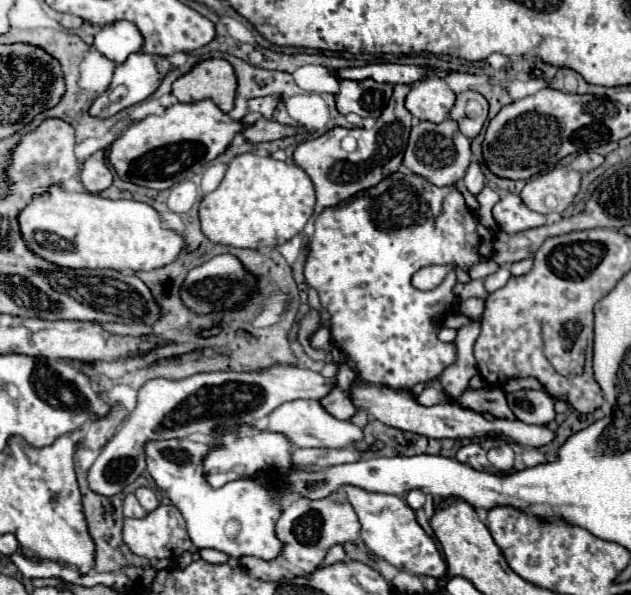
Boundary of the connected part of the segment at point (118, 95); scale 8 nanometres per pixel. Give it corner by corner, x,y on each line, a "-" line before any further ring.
133,52
133,54
129,54
123,64
115,66
113,80
111,80
109,88
93,100
93,104
89,108
89,116
109,118
109,116
115,116
117,112
121,112
121,110
125,110
125,108
129,108
133,104
143,102
145,98
149,98
157,90
157,86
161,84
163,76
169,70
171,70
171,64
163,56
147,54
147,52

